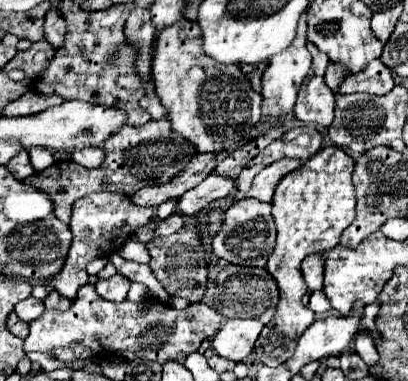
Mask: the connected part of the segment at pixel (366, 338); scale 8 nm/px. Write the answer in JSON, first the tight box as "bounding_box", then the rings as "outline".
{"bounding_box":[355,329,379,365],"outline":[[[363,329],[363,331],[357,333],[357,337],[355,337],[355,351],[359,353],[359,357],[367,365],[371,365],[371,363],[375,363],[379,359],[379,355],[375,351],[375,345],[373,345],[373,335],[371,335],[369,329]]]}

